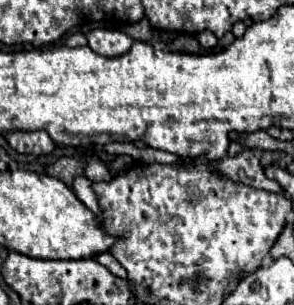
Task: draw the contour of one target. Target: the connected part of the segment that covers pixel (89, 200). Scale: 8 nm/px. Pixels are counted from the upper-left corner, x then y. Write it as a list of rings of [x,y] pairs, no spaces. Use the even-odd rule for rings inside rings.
[[[76,177],[74,179],[74,193],[76,193],[76,197],[92,211],[92,213],[96,213],[96,217],[100,217],[102,213],[100,213],[100,207],[98,207],[98,201],[96,201],[96,195],[94,195],[94,191],[92,191],[92,181],[88,181],[86,177]]]

